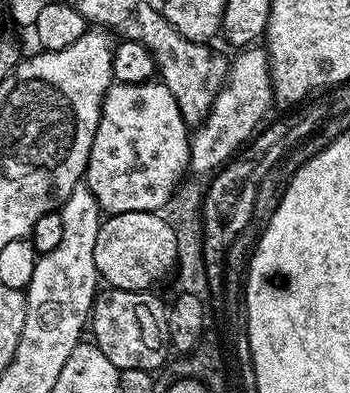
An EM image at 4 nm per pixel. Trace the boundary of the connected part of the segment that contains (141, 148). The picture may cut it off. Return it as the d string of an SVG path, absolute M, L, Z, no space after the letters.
M162 81L113 83L103 96L85 184L104 214L156 212L184 180L191 163L191 133L177 99Z

